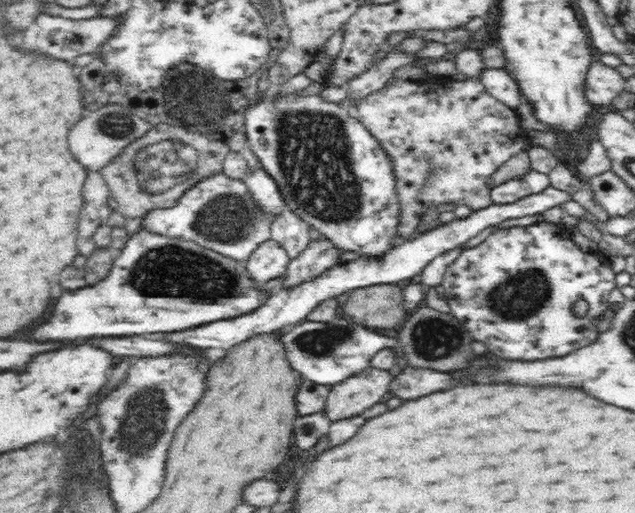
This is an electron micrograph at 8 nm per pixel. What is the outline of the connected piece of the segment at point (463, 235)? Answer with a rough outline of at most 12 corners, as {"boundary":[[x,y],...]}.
{"boundary":[[551,184],[420,234],[382,262],[346,258],[261,309],[164,337],[232,348],[304,321],[350,290],[395,285],[510,218],[574,201]]}

